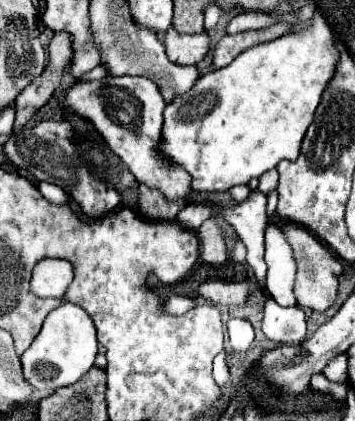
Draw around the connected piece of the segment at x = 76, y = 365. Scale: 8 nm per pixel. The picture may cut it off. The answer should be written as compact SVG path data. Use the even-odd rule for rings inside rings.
M64 303L58 309L54 309L32 345L22 353L22 371L24 379L38 391L56 391L60 387L76 383L92 365L94 357L98 353L98 343L96 343L96 329L90 319L90 315L72 303Z

